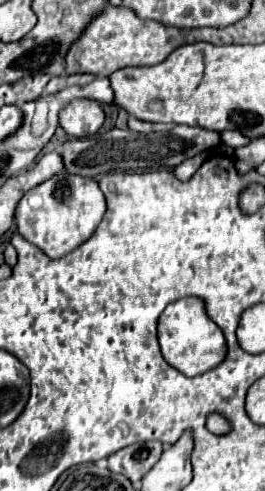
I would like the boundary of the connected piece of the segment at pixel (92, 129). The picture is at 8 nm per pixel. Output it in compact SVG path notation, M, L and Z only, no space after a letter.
M76 99L74 103L68 103L60 111L60 127L64 127L64 131L70 137L76 139L94 137L102 125L104 125L104 111L98 101Z

